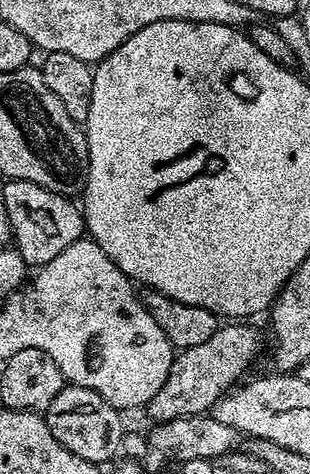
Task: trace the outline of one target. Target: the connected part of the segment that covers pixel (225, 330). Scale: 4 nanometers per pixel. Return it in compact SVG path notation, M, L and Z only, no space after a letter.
M226 323L219 326L209 340L201 345L183 348L172 360L170 373L162 388L146 405L153 422L175 420L205 414L233 388L257 359L262 347L259 333L246 323Z

